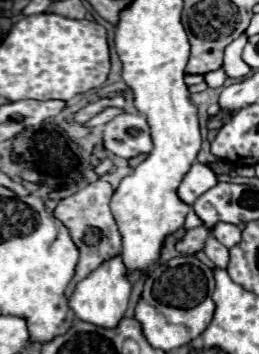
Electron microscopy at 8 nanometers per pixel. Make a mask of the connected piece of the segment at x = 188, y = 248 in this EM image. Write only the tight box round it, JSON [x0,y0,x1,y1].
[176,227,208,253]

